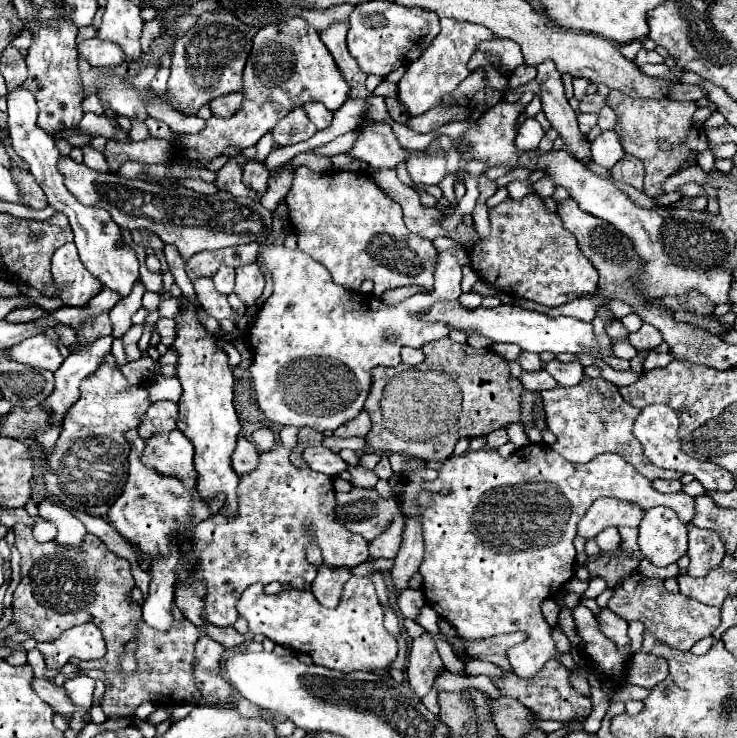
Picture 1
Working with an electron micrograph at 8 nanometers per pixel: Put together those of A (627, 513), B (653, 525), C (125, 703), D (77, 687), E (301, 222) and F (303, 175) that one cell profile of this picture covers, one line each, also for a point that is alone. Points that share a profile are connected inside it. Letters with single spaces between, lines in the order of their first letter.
A
B
C
D
E F

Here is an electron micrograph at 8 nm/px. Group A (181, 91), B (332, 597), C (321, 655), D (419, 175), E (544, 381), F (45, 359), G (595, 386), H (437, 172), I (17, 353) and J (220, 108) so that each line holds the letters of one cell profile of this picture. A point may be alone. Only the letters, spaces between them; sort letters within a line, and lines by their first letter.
A
B
C
D H
E
F I
G
J

